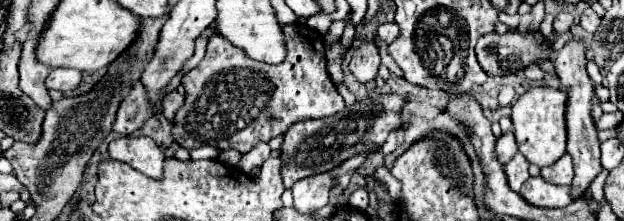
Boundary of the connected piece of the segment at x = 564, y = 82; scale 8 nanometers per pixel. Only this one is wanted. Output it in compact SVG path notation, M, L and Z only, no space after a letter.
M574 37L562 51L558 51L556 61L556 77L560 79L560 85L566 87L568 93L568 105L566 105L566 127L568 127L568 153L574 161L574 171L576 177L572 181L572 197L580 197L588 191L592 179L600 173L600 141L598 141L598 131L594 127L594 117L592 117L592 103L594 103L594 83L586 73L586 49L580 39Z

